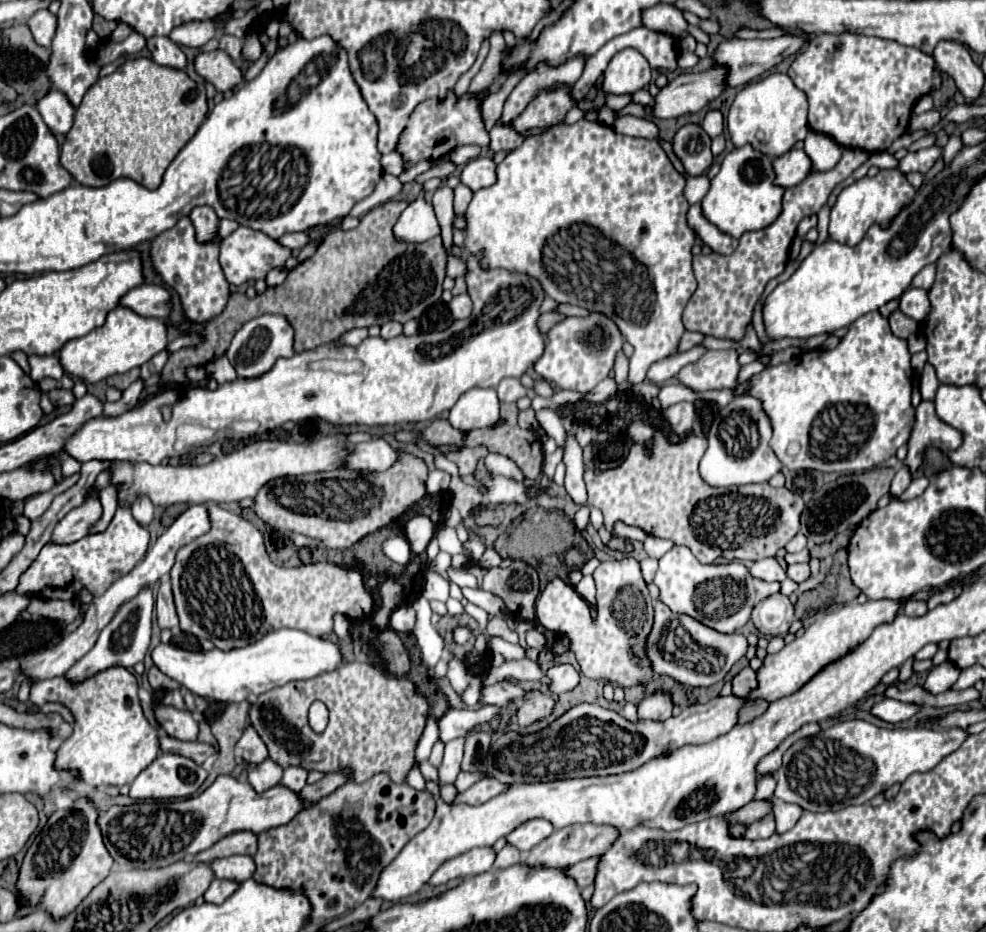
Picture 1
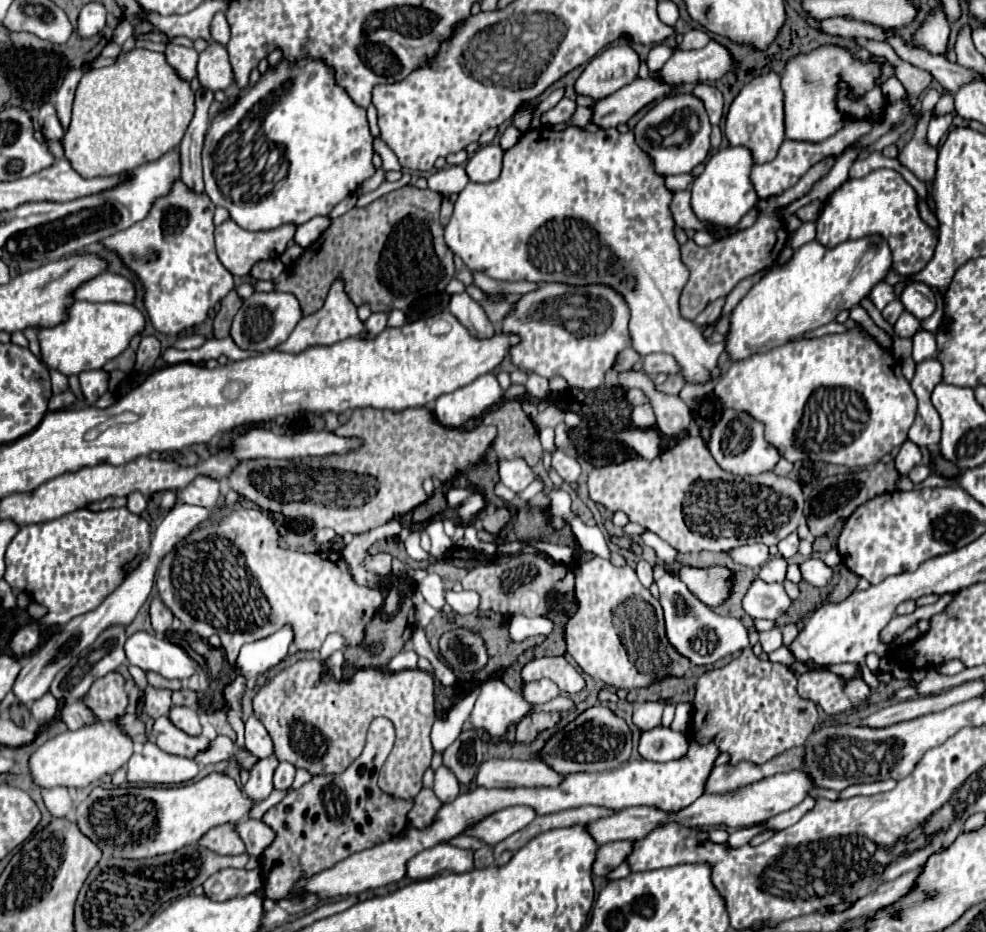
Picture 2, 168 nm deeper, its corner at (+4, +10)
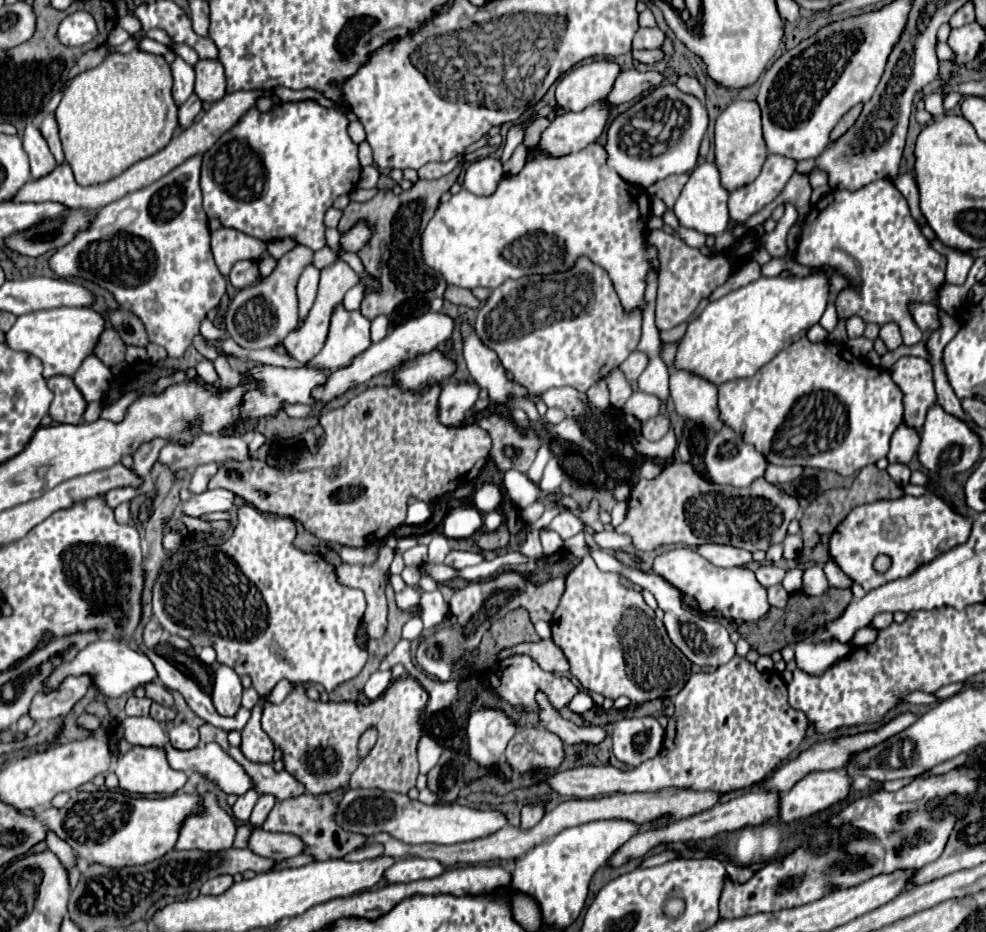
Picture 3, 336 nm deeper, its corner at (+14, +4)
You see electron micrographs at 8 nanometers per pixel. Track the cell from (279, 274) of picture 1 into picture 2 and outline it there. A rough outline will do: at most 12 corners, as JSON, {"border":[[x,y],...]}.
{"border":[[280,258],[254,264],[254,280],[276,280],[284,270]]}

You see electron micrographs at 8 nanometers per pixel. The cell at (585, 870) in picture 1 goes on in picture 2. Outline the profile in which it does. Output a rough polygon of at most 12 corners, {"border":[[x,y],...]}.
{"border":[[608,842],[598,848],[592,874],[606,876],[630,854],[632,842]]}

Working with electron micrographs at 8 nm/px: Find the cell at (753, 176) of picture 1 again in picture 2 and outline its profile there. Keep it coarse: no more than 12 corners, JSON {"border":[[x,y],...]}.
{"border":[[746,146],[718,150],[690,188],[700,220],[732,228],[756,202]]}

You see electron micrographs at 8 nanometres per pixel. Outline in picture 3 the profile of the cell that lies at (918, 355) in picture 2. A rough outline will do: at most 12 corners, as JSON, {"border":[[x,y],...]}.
{"border":[[890,180],[832,190],[794,260],[842,272],[838,318],[898,324],[936,300],[936,252]]}

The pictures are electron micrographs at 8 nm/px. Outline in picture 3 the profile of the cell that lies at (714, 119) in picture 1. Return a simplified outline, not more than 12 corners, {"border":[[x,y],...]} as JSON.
{"border":[[678,76],[676,84],[682,92],[704,100],[704,88],[696,78]]}

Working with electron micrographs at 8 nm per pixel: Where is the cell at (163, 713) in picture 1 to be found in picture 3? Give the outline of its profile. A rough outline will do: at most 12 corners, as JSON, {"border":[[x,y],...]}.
{"border":[[188,722],[172,724],[168,740],[176,750],[200,744],[198,730]]}

